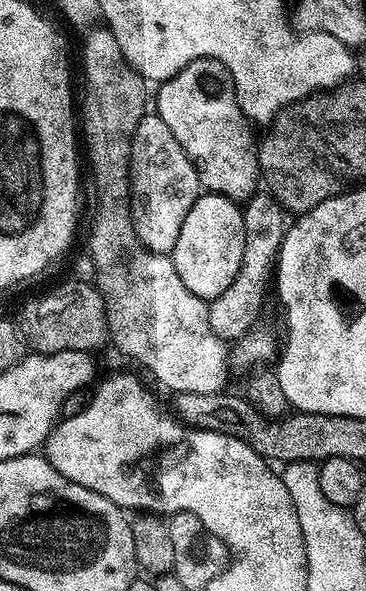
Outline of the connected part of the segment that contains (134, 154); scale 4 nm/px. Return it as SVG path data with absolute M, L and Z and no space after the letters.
M145 114L131 139L131 222L139 241L151 252L170 254L177 246L185 214L193 210L200 194L197 170L181 150L181 142L173 138L173 130L158 114Z

